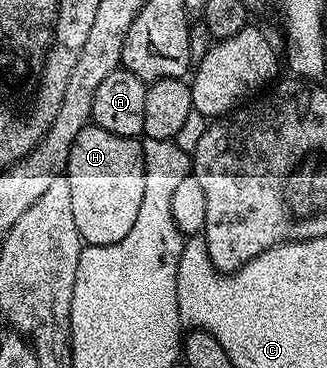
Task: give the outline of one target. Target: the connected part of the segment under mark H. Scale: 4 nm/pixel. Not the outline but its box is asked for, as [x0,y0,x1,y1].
[65,124,145,246]

